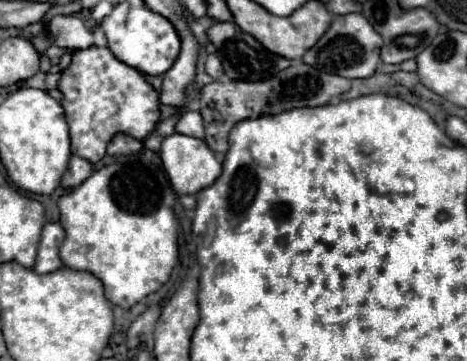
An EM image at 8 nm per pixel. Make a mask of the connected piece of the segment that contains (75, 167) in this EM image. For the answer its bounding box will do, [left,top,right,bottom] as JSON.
[61,156,93,188]

